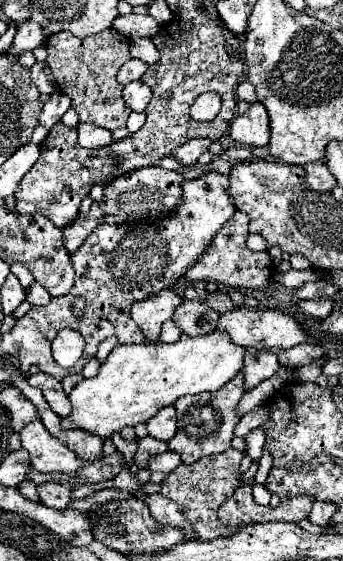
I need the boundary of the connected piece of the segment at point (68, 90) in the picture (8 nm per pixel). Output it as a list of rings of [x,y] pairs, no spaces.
[[[106,28],[92,38],[76,38],[72,32],[58,32],[48,38],[48,66],[58,88],[72,98],[72,108],[78,112],[80,122],[92,122],[106,130],[116,130],[126,126],[126,118],[132,112],[124,98],[122,86],[116,82],[116,72],[126,64],[130,56],[130,40],[116,28]]]

